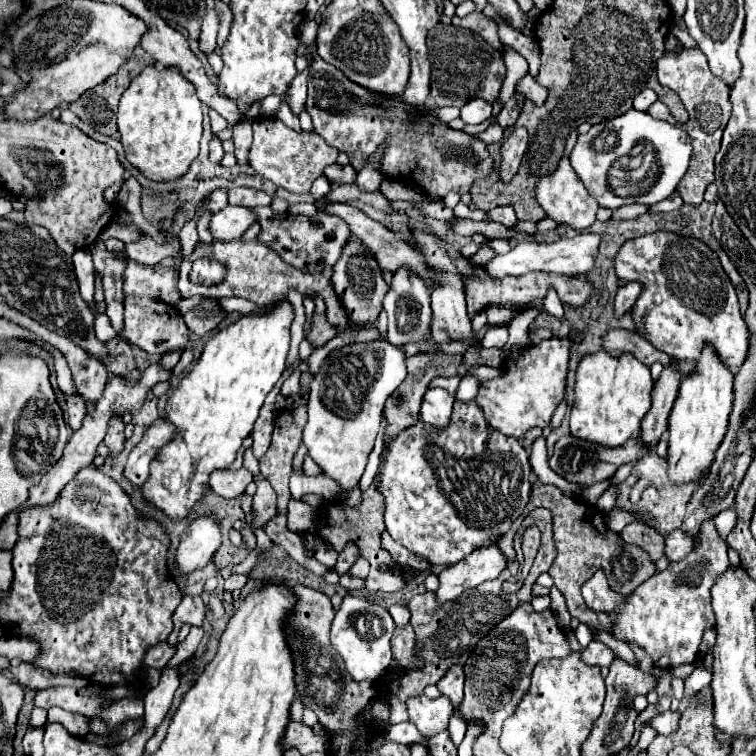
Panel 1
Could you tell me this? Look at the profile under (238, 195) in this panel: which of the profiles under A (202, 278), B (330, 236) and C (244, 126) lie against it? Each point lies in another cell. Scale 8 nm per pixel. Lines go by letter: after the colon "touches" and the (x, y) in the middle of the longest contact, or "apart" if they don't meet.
A: apart
B: touches (261, 206)
C: apart

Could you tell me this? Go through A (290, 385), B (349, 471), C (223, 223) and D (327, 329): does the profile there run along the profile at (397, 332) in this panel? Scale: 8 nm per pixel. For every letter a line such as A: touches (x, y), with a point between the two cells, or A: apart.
A: apart
B: touches (392, 343)
C: apart
D: apart

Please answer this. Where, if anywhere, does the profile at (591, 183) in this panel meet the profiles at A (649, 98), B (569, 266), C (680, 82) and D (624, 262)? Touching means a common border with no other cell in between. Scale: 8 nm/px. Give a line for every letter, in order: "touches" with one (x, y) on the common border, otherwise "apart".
A: touches (639, 110)
B: apart
C: touches (690, 155)
D: apart

